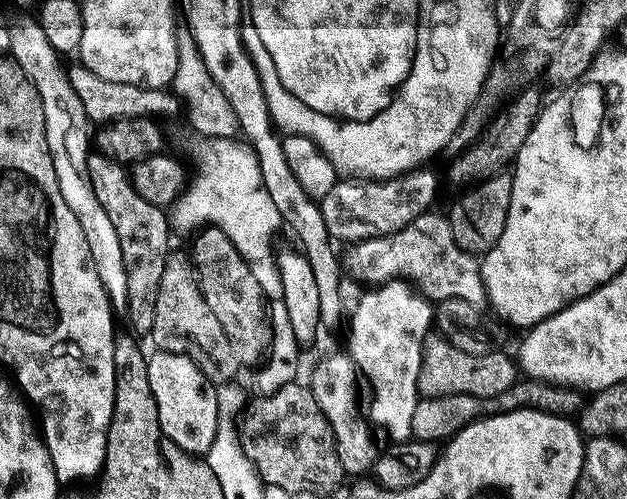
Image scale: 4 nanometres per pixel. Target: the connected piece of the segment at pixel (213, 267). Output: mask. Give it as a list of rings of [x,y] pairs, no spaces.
[[[211,225],[199,230],[202,231],[195,236],[188,258],[200,292],[204,300],[208,300],[208,308],[212,308],[216,320],[220,320],[220,328],[224,328],[228,340],[238,351],[239,359],[243,363],[254,362],[258,357],[261,359],[271,343],[272,326],[260,284],[223,230]]]

